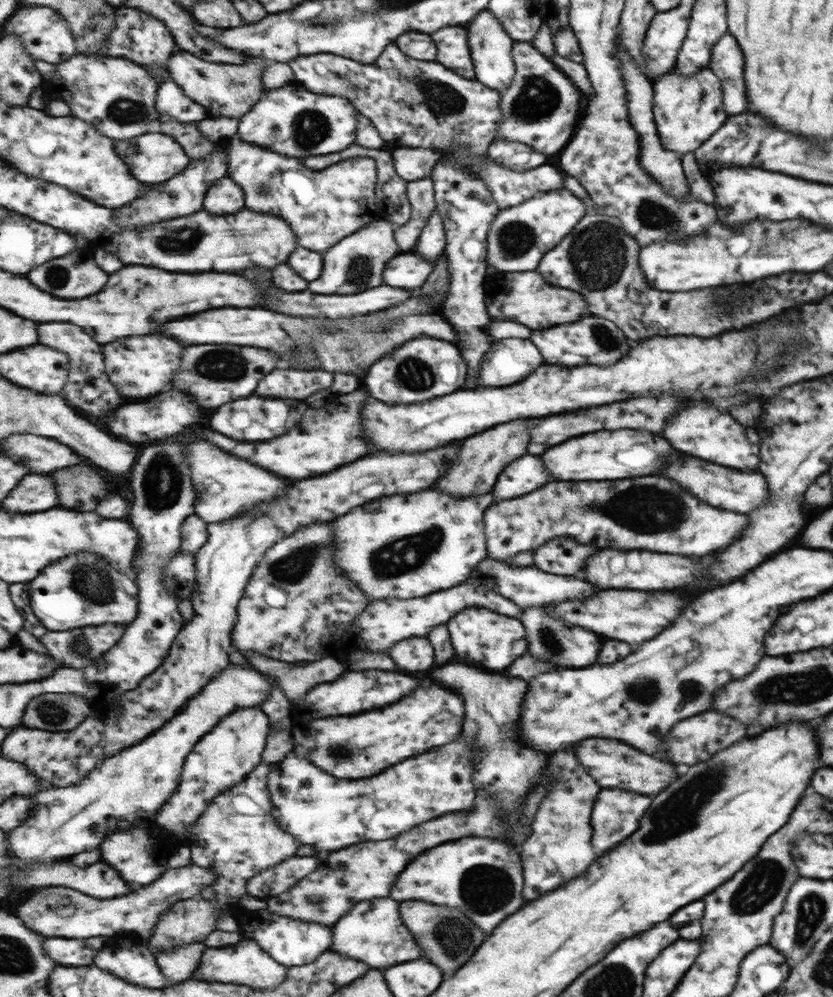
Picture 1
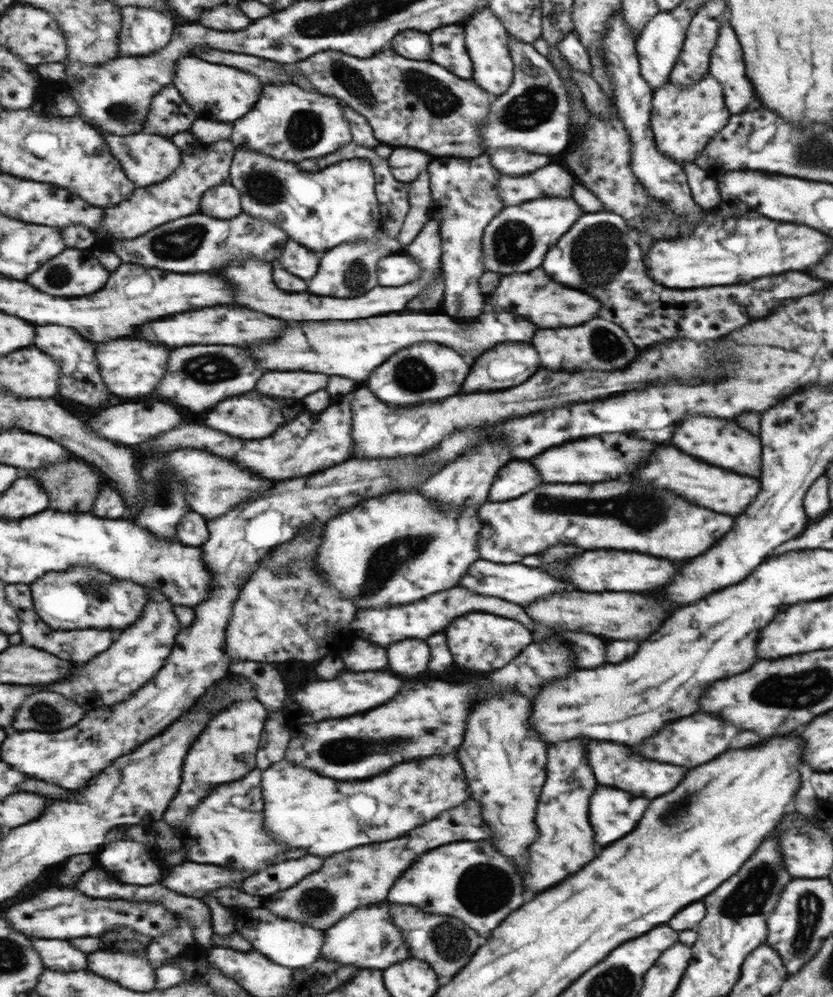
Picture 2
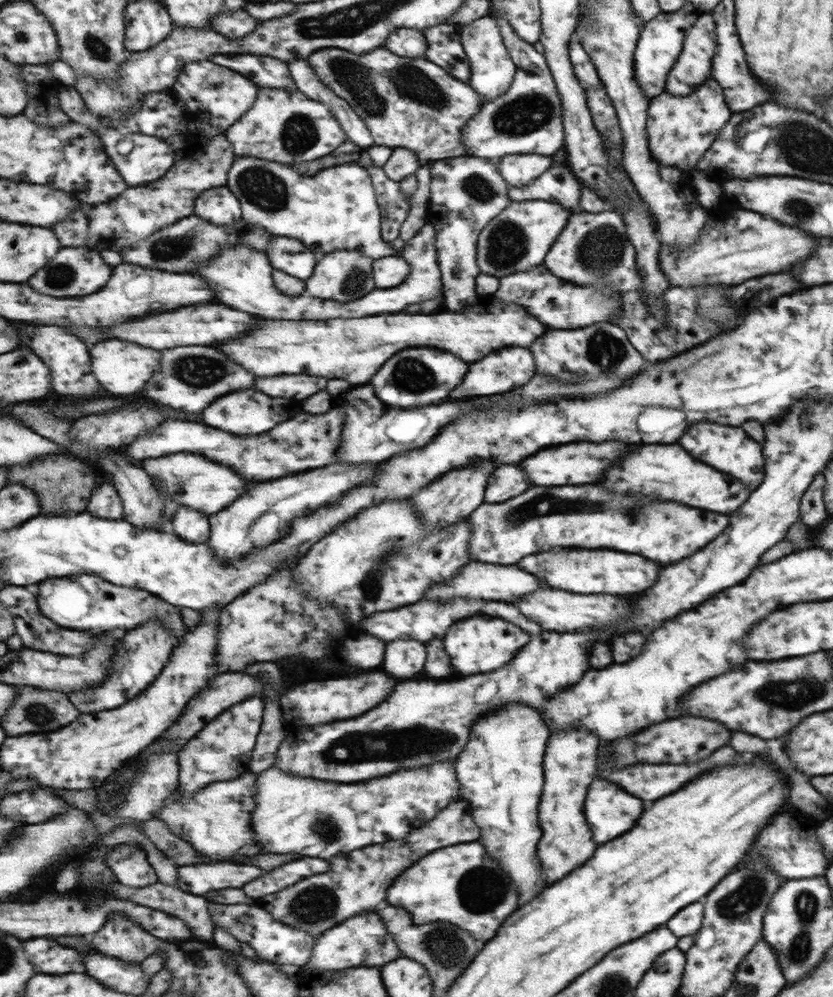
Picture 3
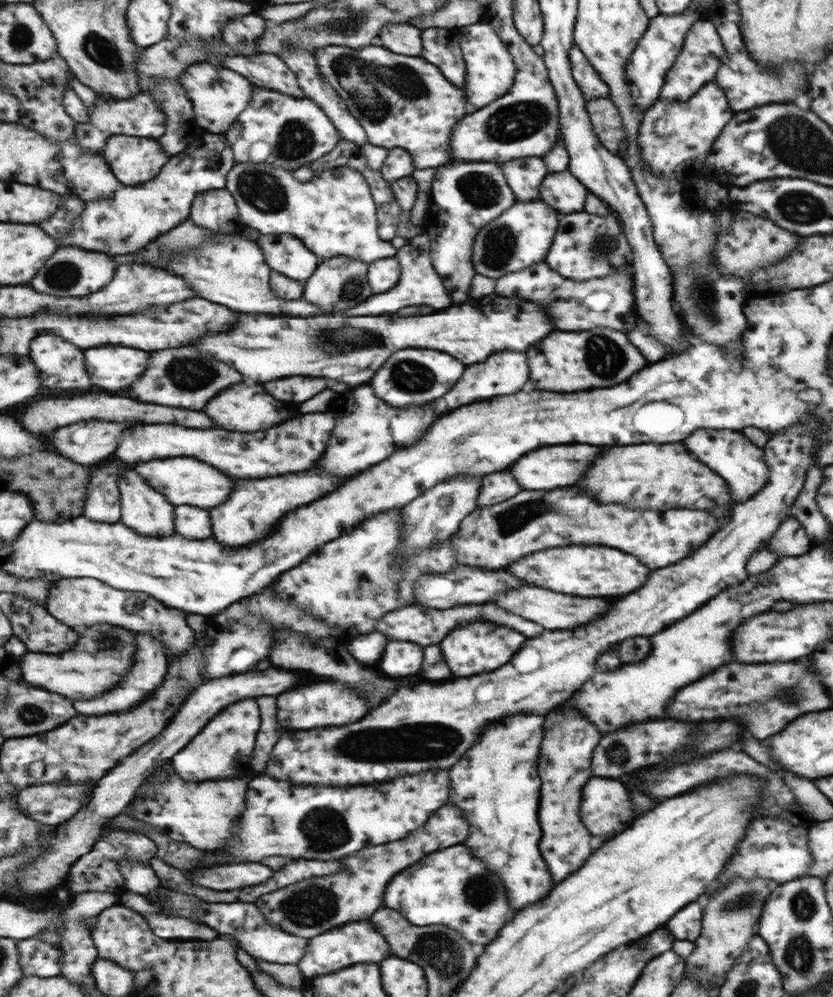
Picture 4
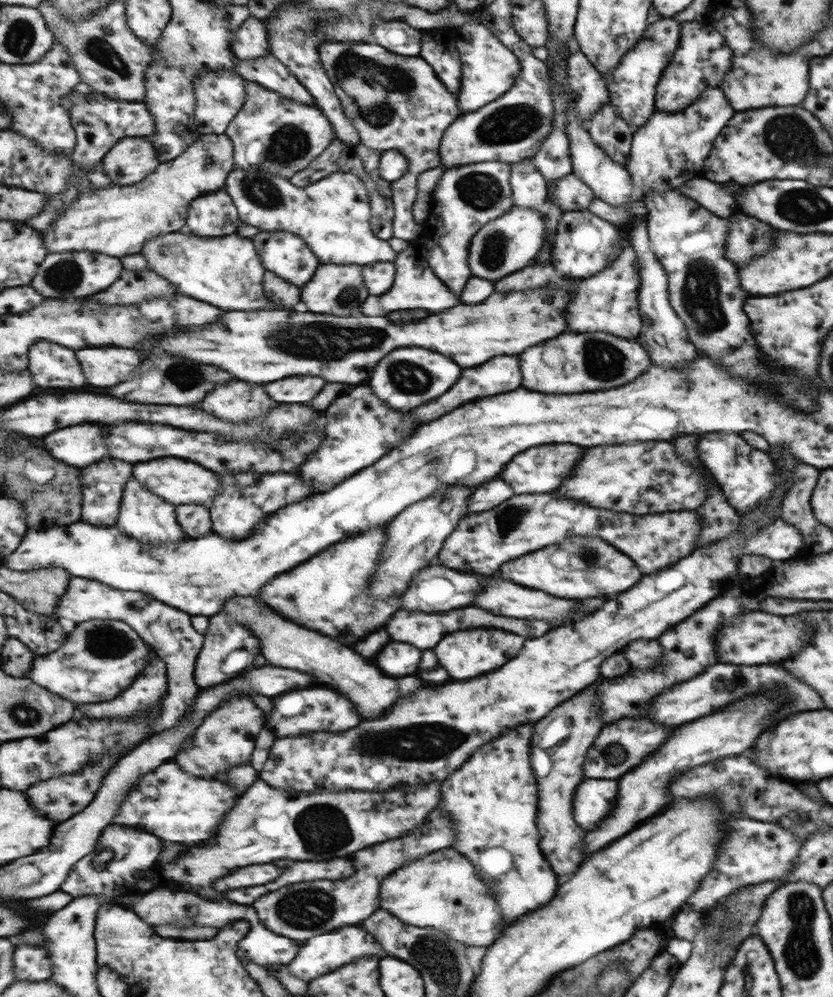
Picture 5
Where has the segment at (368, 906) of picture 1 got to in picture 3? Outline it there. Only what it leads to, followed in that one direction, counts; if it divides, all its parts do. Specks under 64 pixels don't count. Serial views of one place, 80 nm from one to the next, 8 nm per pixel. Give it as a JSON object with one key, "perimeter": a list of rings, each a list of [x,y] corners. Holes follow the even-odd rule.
{"perimeter":[[[378,911],[355,916],[345,924],[331,928],[317,940],[317,952],[313,952],[313,960],[309,962],[310,970],[325,972],[325,970],[343,970],[353,966],[385,966],[391,960],[401,958],[401,950],[397,948],[393,936],[387,932]]]}

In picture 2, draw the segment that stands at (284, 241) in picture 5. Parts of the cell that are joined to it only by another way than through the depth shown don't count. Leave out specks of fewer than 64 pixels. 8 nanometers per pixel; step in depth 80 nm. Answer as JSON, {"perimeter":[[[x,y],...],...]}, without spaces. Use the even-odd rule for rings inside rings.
{"perimeter":[[[291,238],[287,239],[283,254],[279,258],[281,266],[285,266],[291,274],[301,276],[303,280],[309,280],[319,272],[319,262],[321,256]]]}

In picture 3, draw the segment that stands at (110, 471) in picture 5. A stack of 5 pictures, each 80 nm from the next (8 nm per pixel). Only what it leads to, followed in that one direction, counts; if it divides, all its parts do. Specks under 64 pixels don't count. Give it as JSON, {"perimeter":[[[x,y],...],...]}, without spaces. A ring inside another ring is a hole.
{"perimeter":[[[100,481],[93,492],[93,498],[88,504],[87,512],[93,516],[111,520],[124,518],[124,501],[114,484],[106,484]]]}

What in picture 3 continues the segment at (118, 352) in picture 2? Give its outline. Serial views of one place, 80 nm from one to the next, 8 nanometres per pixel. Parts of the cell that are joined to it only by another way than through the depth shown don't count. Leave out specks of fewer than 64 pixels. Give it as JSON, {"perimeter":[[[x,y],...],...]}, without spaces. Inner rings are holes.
{"perimeter":[[[107,340],[93,348],[93,372],[97,372],[97,380],[101,380],[101,384],[105,382],[105,390],[113,394],[143,392],[145,382],[159,370],[159,366],[161,366],[161,352],[153,348],[141,348],[131,342]]]}

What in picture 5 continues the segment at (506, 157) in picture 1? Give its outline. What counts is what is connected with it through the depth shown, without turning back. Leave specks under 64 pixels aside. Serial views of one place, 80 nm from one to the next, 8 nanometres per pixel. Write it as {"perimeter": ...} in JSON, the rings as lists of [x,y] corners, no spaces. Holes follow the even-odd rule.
{"perimeter":[[[530,158],[511,164],[511,187],[517,208],[537,209],[548,198],[546,180]]]}

